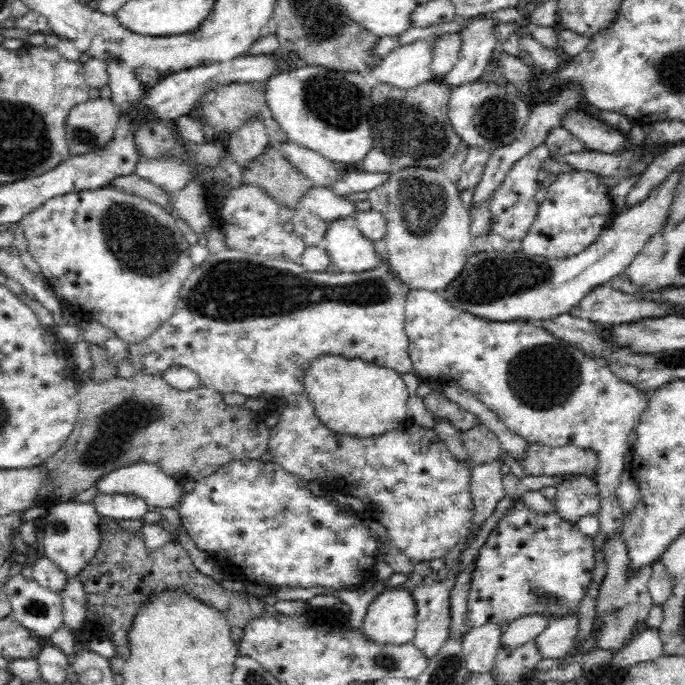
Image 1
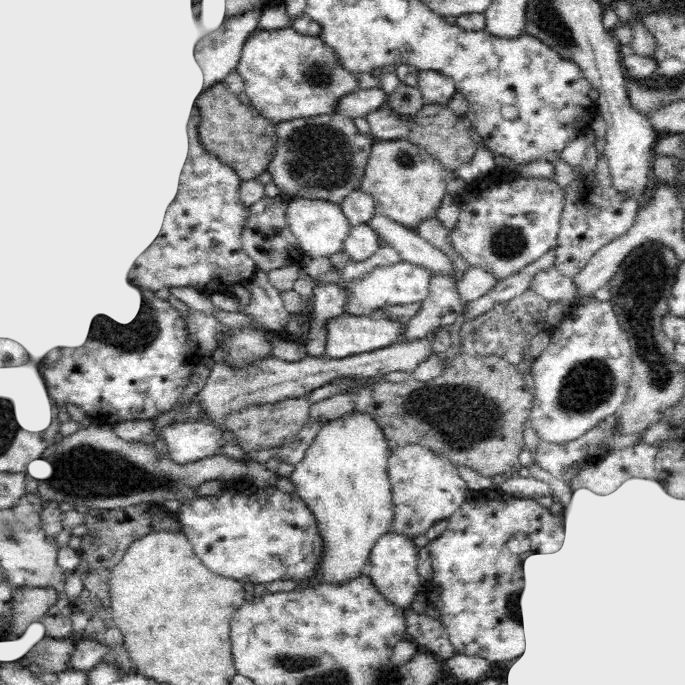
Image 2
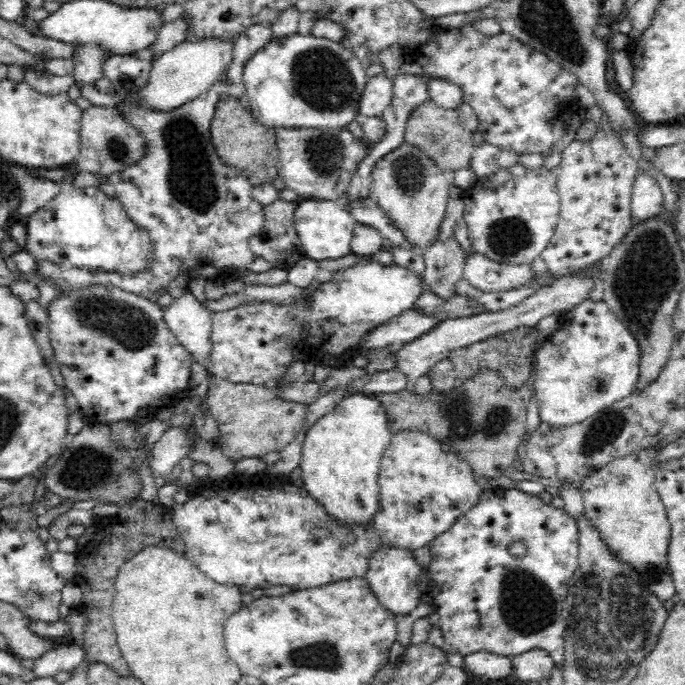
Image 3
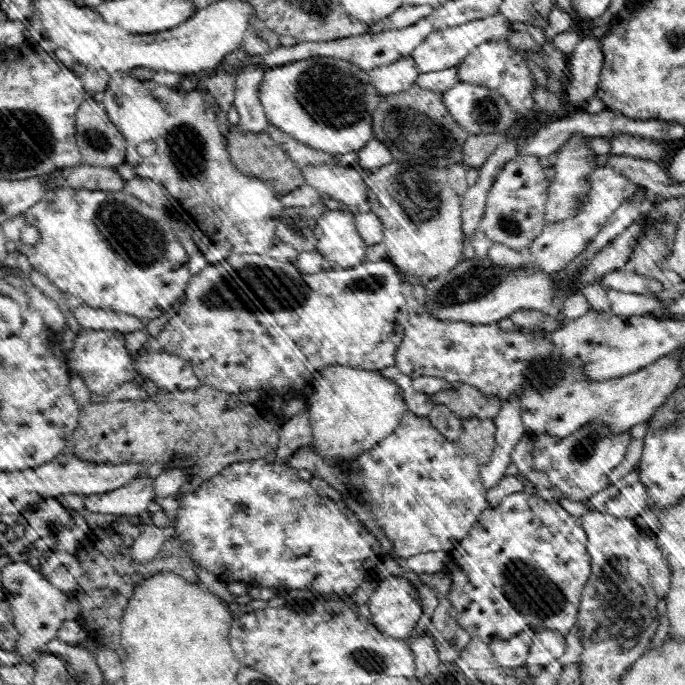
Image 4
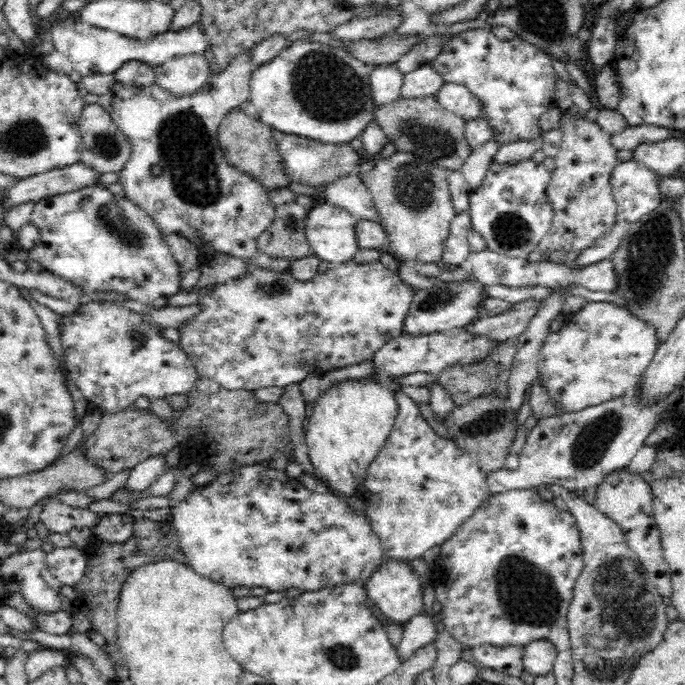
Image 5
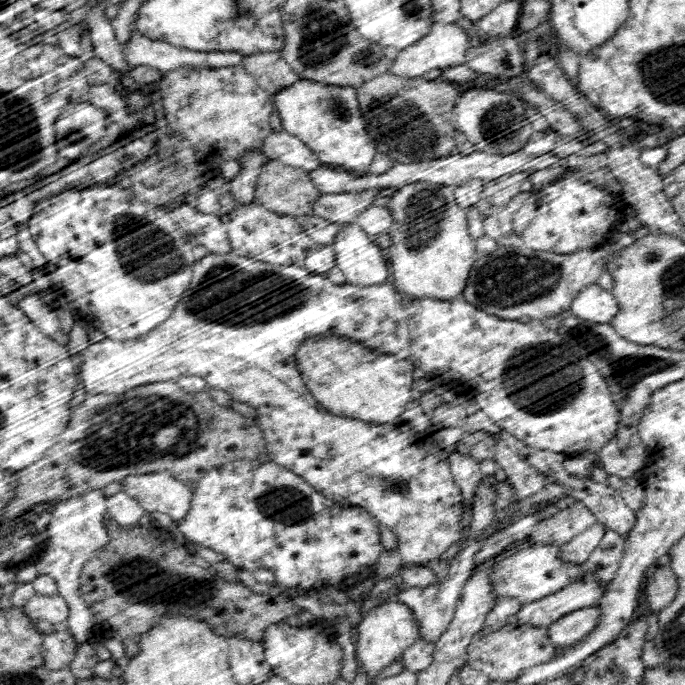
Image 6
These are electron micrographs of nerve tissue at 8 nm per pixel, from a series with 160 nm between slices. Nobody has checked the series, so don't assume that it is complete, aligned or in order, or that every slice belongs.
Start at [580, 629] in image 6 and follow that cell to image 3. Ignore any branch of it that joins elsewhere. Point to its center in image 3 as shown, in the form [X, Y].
[536, 666]

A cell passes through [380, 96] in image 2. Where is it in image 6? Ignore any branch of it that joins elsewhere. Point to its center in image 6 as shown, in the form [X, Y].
[444, 45]

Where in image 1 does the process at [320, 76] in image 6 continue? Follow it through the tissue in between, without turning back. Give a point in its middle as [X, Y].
[307, 19]

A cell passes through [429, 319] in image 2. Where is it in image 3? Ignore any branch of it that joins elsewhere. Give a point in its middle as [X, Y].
[445, 263]

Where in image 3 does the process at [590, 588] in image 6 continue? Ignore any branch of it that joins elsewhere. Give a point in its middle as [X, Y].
[482, 665]

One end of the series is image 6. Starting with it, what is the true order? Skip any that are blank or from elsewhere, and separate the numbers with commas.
6, 1, 4, 5, 3, 2

